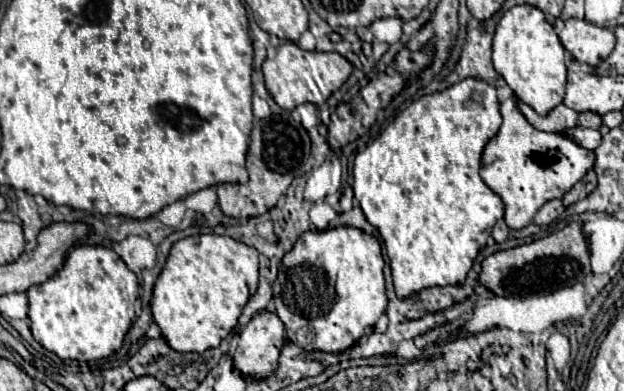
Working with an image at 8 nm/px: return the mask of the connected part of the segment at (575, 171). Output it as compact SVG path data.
M516 98L500 104L502 126L498 134L484 146L480 178L496 192L504 204L504 222L512 230L520 230L532 222L532 216L552 198L562 198L592 166L594 152L578 146L562 134L540 132L526 122L516 108Z

